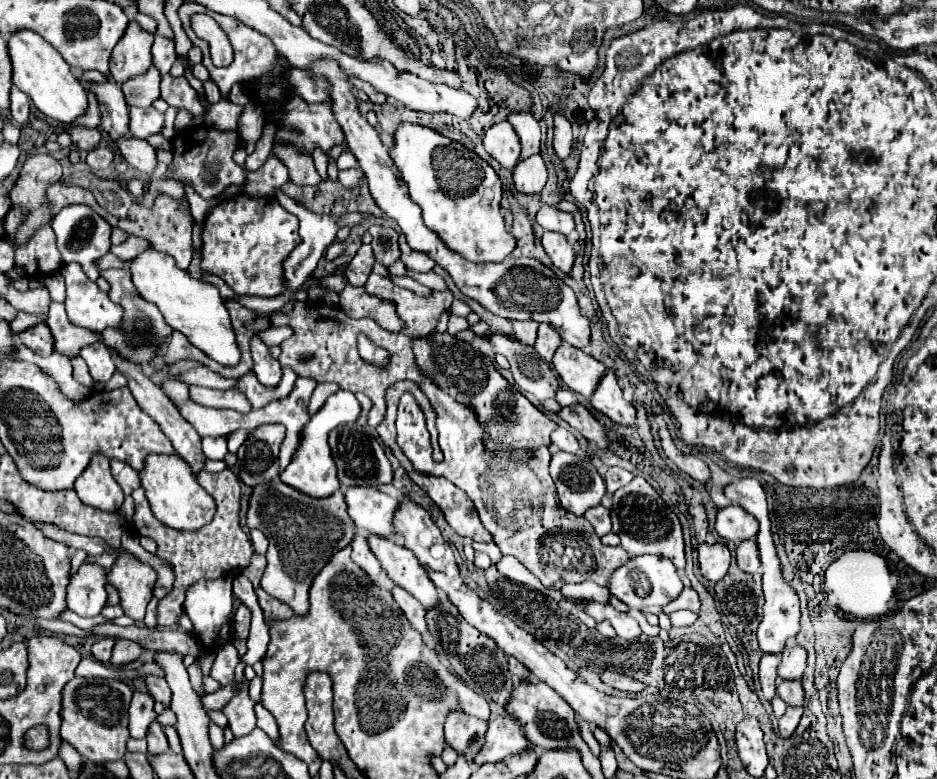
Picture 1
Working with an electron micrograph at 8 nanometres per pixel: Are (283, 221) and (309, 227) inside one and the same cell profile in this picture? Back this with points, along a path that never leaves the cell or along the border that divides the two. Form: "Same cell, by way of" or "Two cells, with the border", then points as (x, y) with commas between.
Two cells, with the border (274, 197), (285, 210), (297, 216), (299, 220), (301, 242), (282, 262), (283, 285), (286, 290)

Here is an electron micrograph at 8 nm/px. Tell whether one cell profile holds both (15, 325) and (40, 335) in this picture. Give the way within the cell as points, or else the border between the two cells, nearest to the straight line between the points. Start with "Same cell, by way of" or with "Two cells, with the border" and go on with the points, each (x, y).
Two cells, with the border (16, 336), (20, 334), (20, 332), (24, 332), (24, 330), (28, 330), (28, 328), (32, 328), (32, 326), (36, 326), (36, 324), (42, 322)

